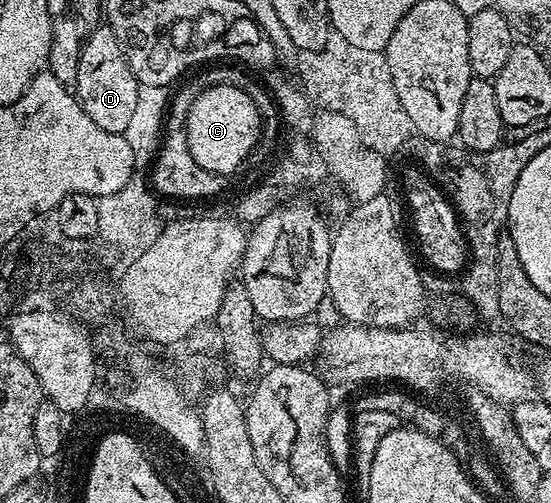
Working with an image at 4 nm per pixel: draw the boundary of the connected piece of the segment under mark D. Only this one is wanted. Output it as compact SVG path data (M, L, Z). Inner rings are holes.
M107 26L93 27L93 32L83 37L78 58L77 82L74 95L86 114L94 118L97 126L107 132L125 132L133 125L133 113L137 109L140 83L130 70L130 62L118 42L118 34Z

